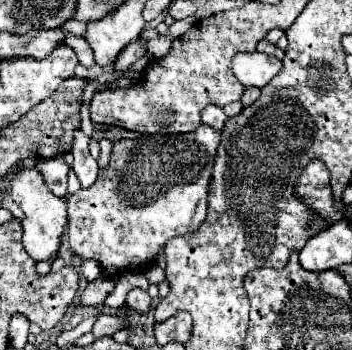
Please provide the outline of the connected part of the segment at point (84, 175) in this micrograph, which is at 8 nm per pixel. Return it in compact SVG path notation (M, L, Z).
M82 130L74 132L74 146L72 146L74 164L72 164L72 170L76 172L82 188L90 188L98 176L98 164L88 152L88 142L90 142L90 138Z

